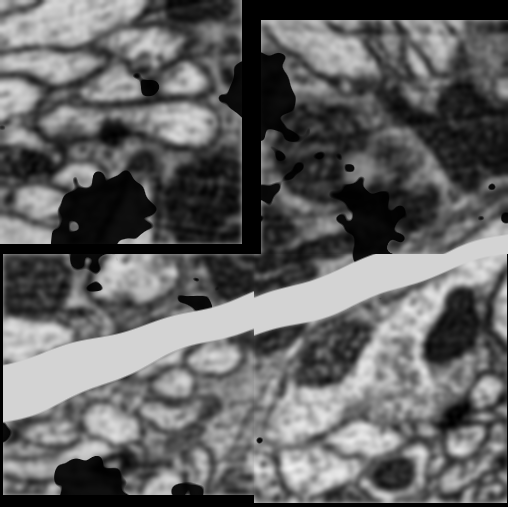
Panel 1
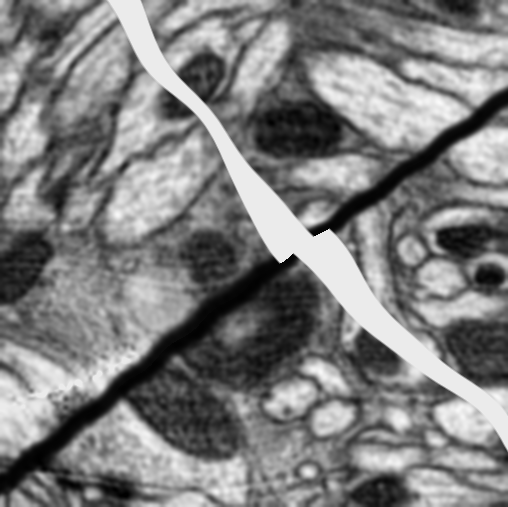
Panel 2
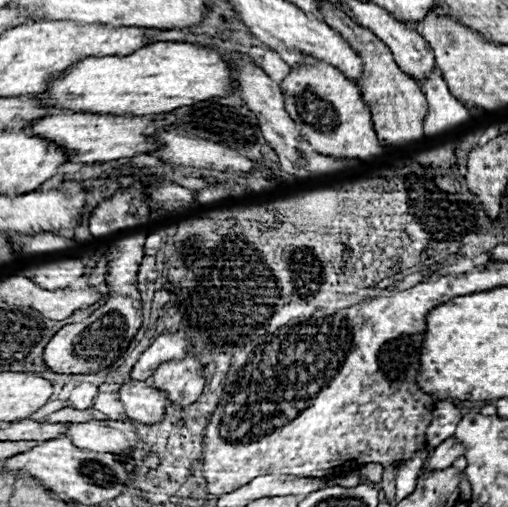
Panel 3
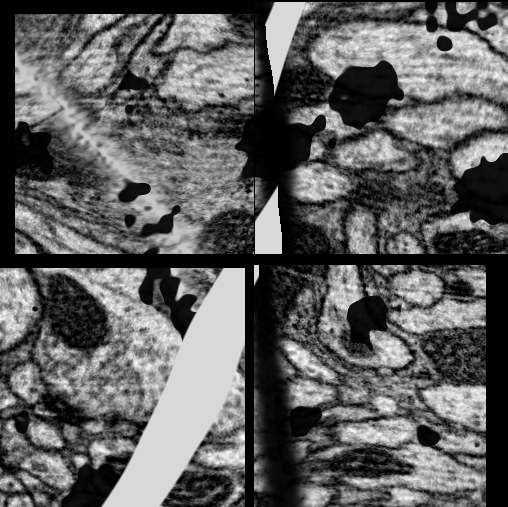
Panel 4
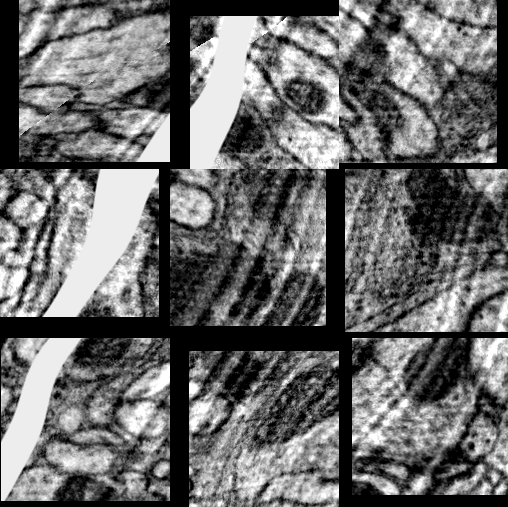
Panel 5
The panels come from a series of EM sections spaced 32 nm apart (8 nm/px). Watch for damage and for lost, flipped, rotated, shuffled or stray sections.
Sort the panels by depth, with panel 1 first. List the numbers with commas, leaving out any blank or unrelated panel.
1, 4, 5, 2, 3

